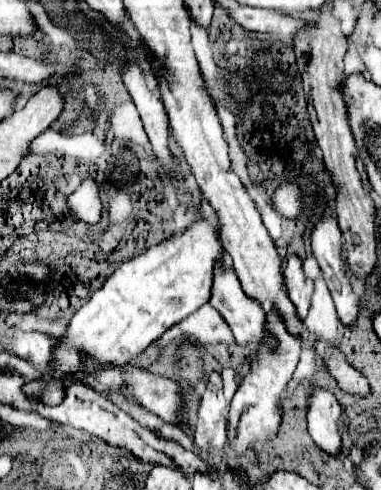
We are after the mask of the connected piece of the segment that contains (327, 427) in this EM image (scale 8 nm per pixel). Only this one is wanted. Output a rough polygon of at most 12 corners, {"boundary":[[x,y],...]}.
{"boundary":[[315,390],[309,434],[329,456],[341,454],[341,406]]}

